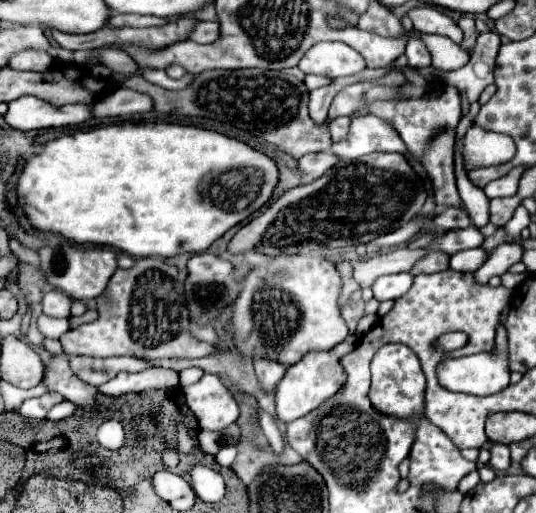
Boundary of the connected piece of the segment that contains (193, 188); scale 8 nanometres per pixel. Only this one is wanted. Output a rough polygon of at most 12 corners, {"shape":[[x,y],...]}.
{"shape":[[197,126],[45,144],[31,224],[135,258],[203,252],[273,158]]}

